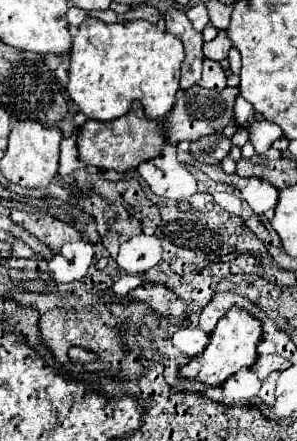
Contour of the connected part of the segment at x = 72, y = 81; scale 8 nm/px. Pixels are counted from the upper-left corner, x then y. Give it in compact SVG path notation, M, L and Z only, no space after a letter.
M85 19L73 39L67 93L81 113L95 121L113 121L125 115L137 99L151 119L161 119L175 105L183 43L149 21L103 23Z

